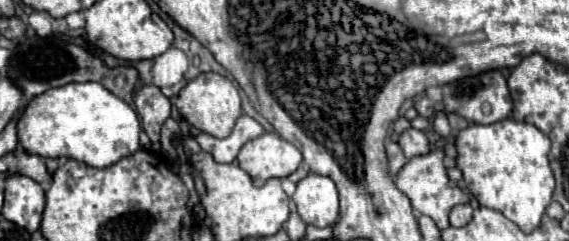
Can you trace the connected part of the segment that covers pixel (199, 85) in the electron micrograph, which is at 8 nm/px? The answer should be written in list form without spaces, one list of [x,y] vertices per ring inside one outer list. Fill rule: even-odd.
[[[203,73],[197,79],[189,81],[181,89],[175,105],[181,113],[181,117],[189,125],[193,125],[199,131],[209,133],[213,137],[227,137],[235,125],[235,119],[239,119],[239,115],[243,115],[241,97],[239,97],[237,87],[227,77],[223,77],[219,73]]]

